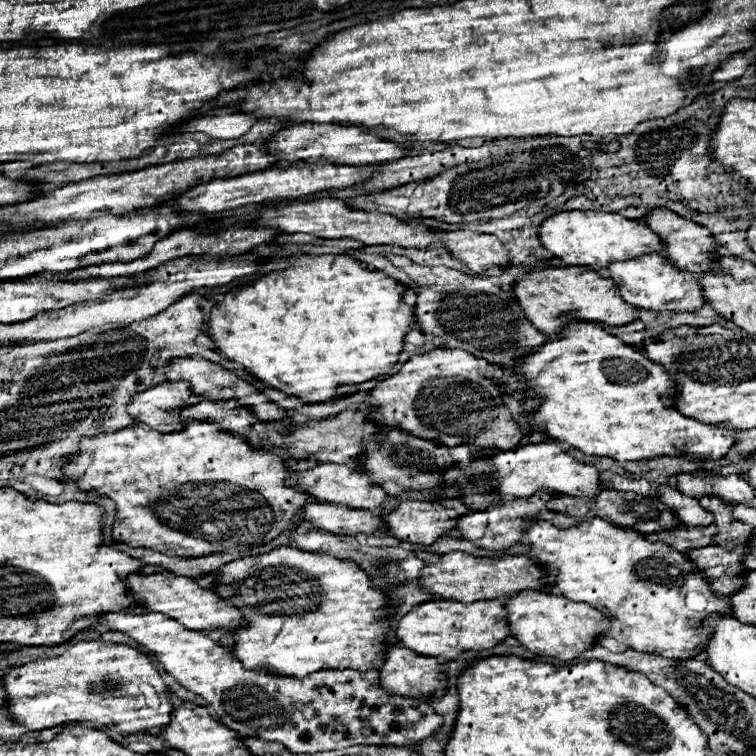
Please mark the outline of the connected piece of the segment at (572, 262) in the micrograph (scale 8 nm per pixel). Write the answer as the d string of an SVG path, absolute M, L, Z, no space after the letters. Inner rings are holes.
M560 212L548 218L540 226L540 240L546 250L560 258L566 266L586 266L592 270L604 270L612 262L640 258L644 254L662 252L664 244L656 232L648 228L644 220L628 220L610 212Z

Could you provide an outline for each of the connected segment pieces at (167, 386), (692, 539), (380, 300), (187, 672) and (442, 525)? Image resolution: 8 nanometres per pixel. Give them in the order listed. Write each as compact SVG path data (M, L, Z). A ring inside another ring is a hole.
M164 382L136 394L128 404L128 412L144 426L160 432L178 432L186 426L180 410L198 402L200 398L190 390L188 382Z
M708 526L708 528L680 528L680 532L658 532L652 536L646 536L648 540L664 540L666 544L670 544L672 548L680 550L680 552L688 552L692 548L702 548L702 546L710 546L716 544L714 536L716 536L716 526Z
M306 254L306 256L298 258L296 264L288 270L276 270L276 272L264 274L256 277L253 282L240 286L236 292L228 292L226 300L212 308L208 334L216 342L218 352L222 352L228 360L242 364L246 370L250 370L264 384L268 384L288 396L302 398L306 402L328 402L328 400L334 400L334 396L330 396L330 390L344 386L344 384L360 384L366 380L376 380L378 376L384 376L398 362L398 354L402 352L406 334L416 328L414 306L406 300L406 292L408 292L408 288L404 284L396 282L394 278L386 276L384 272L364 268L356 258L352 258L348 254L338 254L338 256L330 256L330 254L328 256L308 256Z
M150 612L150 614L104 614L100 618L102 626L110 630L120 630L132 636L144 650L148 650L168 674L172 674L186 690L202 696L214 708L224 706L224 722L234 732L244 738L254 736L262 740L282 742L290 752L298 754L316 754L326 750L344 750L348 746L406 746L414 748L428 736L432 736L442 726L442 716L434 712L434 708L420 698L406 698L398 694L390 694L380 686L378 670L320 670L306 678L294 676L278 676L268 670L246 670L230 650L222 648L216 640L206 636L204 632L194 632L176 624L176 620Z
M402 500L396 512L388 512L388 532L404 542L430 546L444 534L456 528L456 520L462 514L446 508L436 500Z

